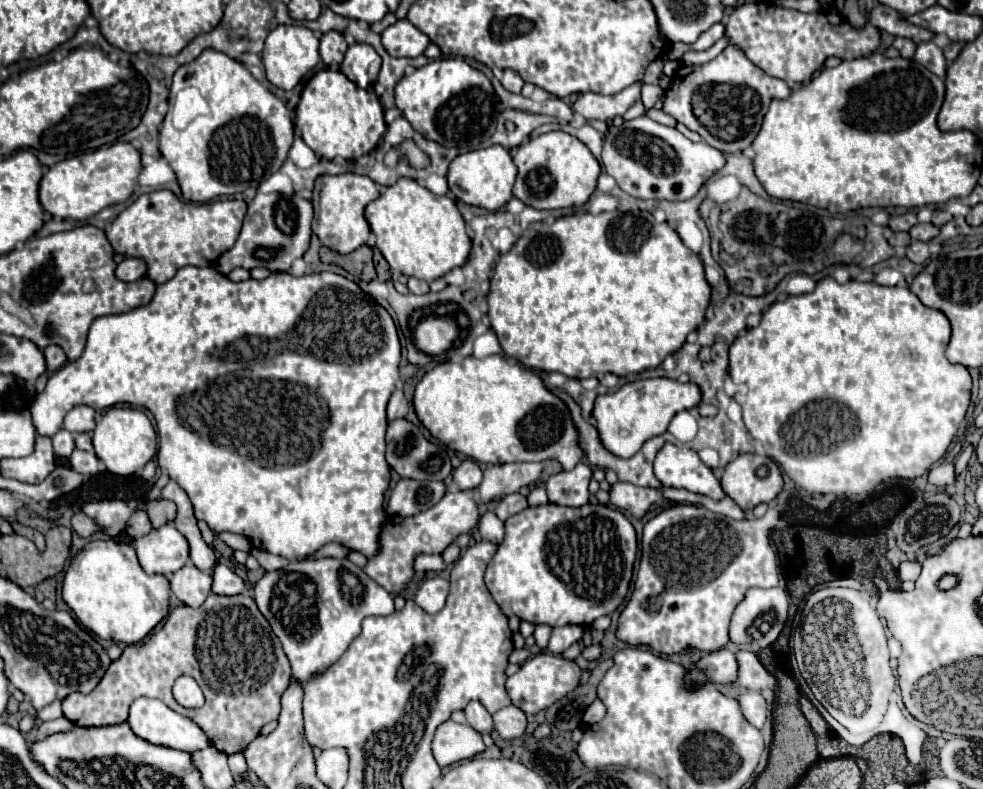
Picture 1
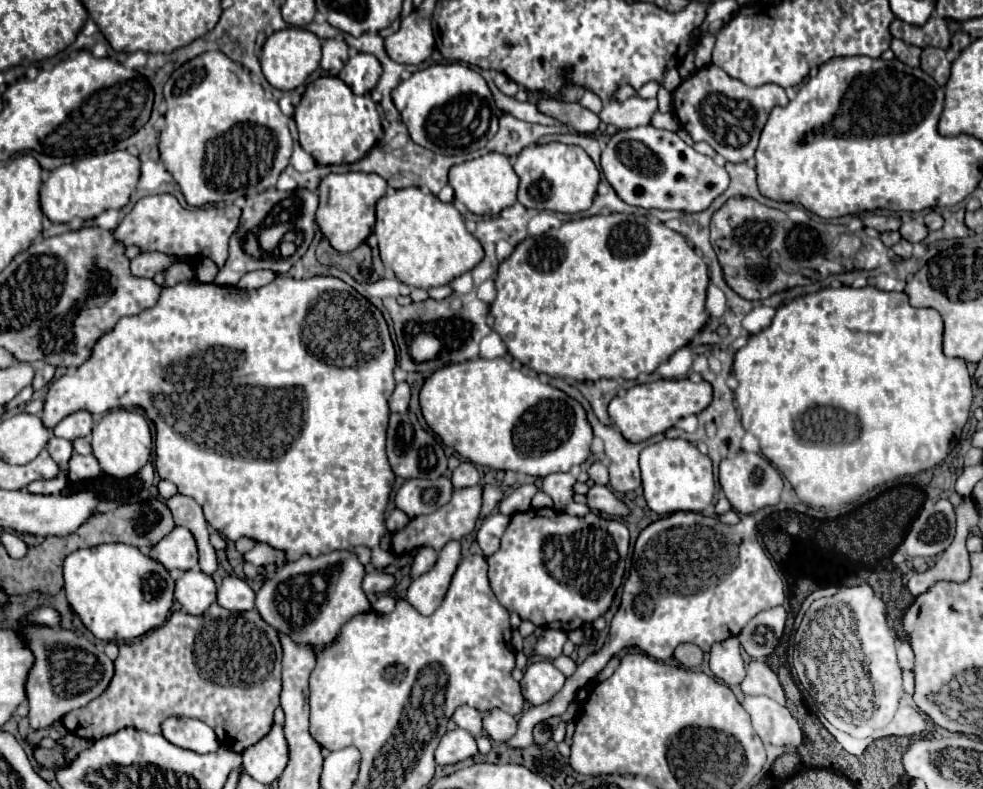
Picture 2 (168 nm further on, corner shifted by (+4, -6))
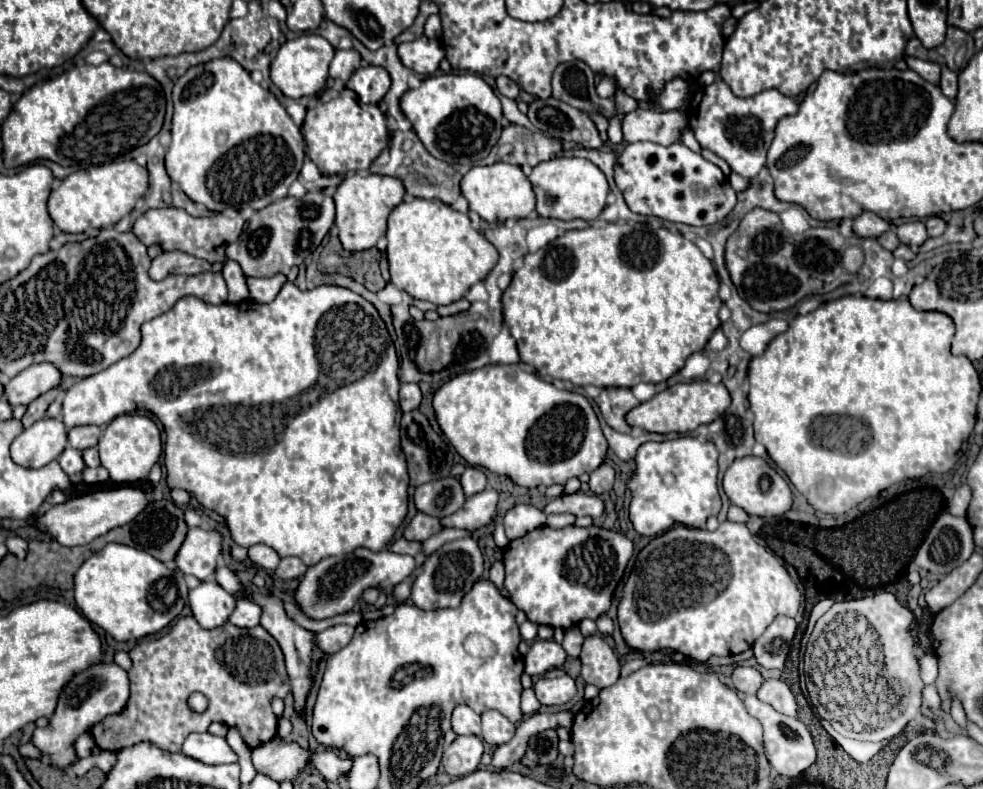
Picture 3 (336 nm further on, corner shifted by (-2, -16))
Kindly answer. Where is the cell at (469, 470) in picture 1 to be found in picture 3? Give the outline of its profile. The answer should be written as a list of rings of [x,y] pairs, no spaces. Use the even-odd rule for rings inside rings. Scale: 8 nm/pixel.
[[[467,466],[467,470],[461,476],[461,486],[467,496],[473,496],[487,488],[487,476],[483,474],[483,470],[479,470],[475,466]]]

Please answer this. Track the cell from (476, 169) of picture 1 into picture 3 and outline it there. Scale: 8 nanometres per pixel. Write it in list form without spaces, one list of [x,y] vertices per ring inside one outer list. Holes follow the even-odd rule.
[[[495,162],[491,166],[475,166],[461,180],[461,192],[469,200],[469,210],[477,212],[487,222],[505,222],[507,218],[527,218],[535,210],[535,194],[529,178],[521,168]]]

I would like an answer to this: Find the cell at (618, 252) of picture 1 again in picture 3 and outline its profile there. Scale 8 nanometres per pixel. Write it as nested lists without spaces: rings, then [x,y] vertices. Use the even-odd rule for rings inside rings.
[[[613,222],[607,224],[605,228],[583,228],[583,230],[569,230],[563,236],[555,238],[551,244],[545,248],[527,254],[523,260],[523,266],[513,274],[513,280],[509,288],[503,292],[503,316],[505,324],[511,330],[511,336],[517,342],[519,356],[525,364],[533,366],[541,376],[551,376],[559,380],[569,380],[575,386],[599,386],[599,388],[609,388],[609,386],[619,386],[619,388],[633,388],[639,382],[665,382],[671,378],[675,372],[679,372],[685,366],[685,360],[689,354],[699,352],[705,348],[709,342],[711,334],[721,326],[719,320],[719,308],[721,308],[721,298],[719,298],[719,278],[717,272],[703,256],[703,252],[689,242],[683,234],[671,232],[667,228],[651,228],[639,222]]]

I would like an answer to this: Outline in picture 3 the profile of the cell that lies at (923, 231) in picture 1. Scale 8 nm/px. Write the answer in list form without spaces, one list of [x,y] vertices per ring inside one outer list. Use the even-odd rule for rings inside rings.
[[[919,220],[907,222],[907,224],[897,226],[897,236],[899,236],[901,244],[907,244],[913,250],[917,250],[927,240],[927,230],[925,230],[925,224],[919,222]]]

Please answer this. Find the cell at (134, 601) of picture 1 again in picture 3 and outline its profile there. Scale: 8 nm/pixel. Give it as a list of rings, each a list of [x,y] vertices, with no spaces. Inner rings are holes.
[[[111,542],[89,556],[75,572],[75,602],[89,622],[103,628],[115,640],[127,642],[167,628],[187,602],[187,584],[179,570],[167,568],[151,554]],[[153,600],[159,600],[165,610],[155,608]]]

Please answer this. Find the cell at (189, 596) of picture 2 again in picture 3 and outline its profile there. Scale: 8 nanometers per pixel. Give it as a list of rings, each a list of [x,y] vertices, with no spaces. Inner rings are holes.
[[[203,582],[201,586],[189,590],[189,606],[197,622],[211,630],[229,620],[231,612],[235,610],[235,596],[225,592],[219,584]]]

